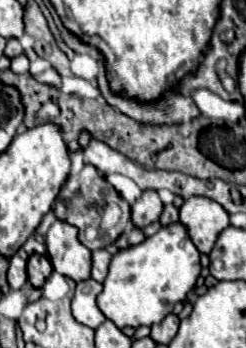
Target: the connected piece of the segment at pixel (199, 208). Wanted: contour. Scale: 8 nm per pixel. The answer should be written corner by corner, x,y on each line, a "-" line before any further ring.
193,196
181,206
181,222
189,228
197,250
209,254
219,232
229,226
229,214
211,198

